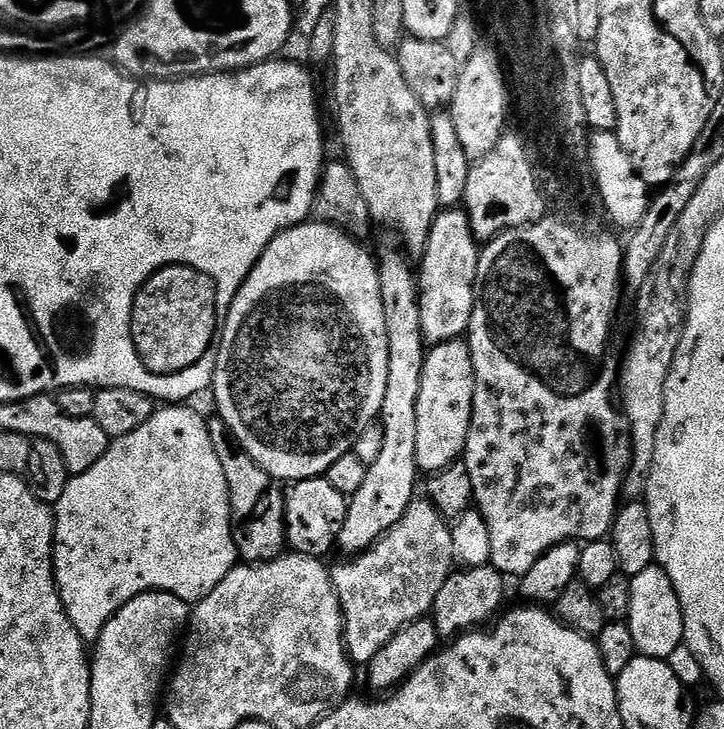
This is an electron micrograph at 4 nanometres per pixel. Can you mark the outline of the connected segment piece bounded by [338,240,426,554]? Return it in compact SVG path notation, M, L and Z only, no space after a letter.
M392 240L386 241L380 248L378 269L388 335L388 381L379 419L386 430L386 438L382 441L382 454L378 454L378 462L368 465L366 482L358 486L348 501L346 522L338 541L339 551L344 551L344 554L359 554L371 548L404 517L417 495L416 403L426 359L426 341L420 329L418 276L414 268L408 265L409 257L401 252Z

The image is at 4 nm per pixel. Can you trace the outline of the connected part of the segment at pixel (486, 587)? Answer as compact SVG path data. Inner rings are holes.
M491 563L453 570L446 578L442 590L438 590L438 598L434 598L430 618L415 620L398 630L398 634L394 634L394 638L390 638L390 642L386 642L386 646L382 646L382 650L378 650L378 654L374 654L372 661L366 665L369 686L377 688L380 694L399 688L413 670L422 666L422 662L429 660L432 653L441 647L440 632L447 638L455 638L487 625L504 604L504 583L504 573L493 568Z

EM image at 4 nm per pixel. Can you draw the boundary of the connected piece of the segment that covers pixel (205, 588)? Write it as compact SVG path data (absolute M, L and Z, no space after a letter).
M160 406L152 413L138 430L125 436L117 436L109 443L108 449L98 458L98 462L87 465L81 476L73 475L69 479L62 498L54 505L54 571L56 586L60 589L60 597L64 603L66 614L78 630L78 634L86 642L95 642L99 638L103 626L120 608L126 606L136 595L148 591L166 591L177 595L189 606L195 606L230 570L238 563L236 543L232 537L232 507L228 501L228 483L222 462L218 462L218 454L214 450L212 436L208 433L208 420L200 417L192 406Z

